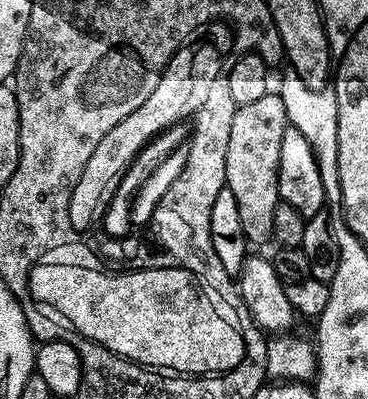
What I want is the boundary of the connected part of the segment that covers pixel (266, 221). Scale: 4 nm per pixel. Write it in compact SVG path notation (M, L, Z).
M270 92L251 104L243 104L232 111L234 119L231 140L227 145L225 189L235 196L239 207L239 221L243 224L246 243L269 242L273 236L271 223L275 221L275 208L279 196L279 148L283 132L289 127L287 108L283 108L280 93Z

